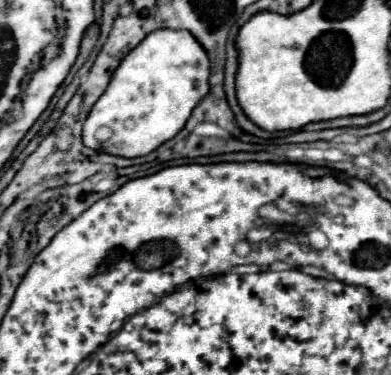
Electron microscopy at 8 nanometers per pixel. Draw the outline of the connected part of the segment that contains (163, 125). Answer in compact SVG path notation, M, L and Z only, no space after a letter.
M185 30L151 32L125 56L107 90L83 122L83 144L97 152L137 158L171 140L187 122L197 102L209 92L209 58Z

